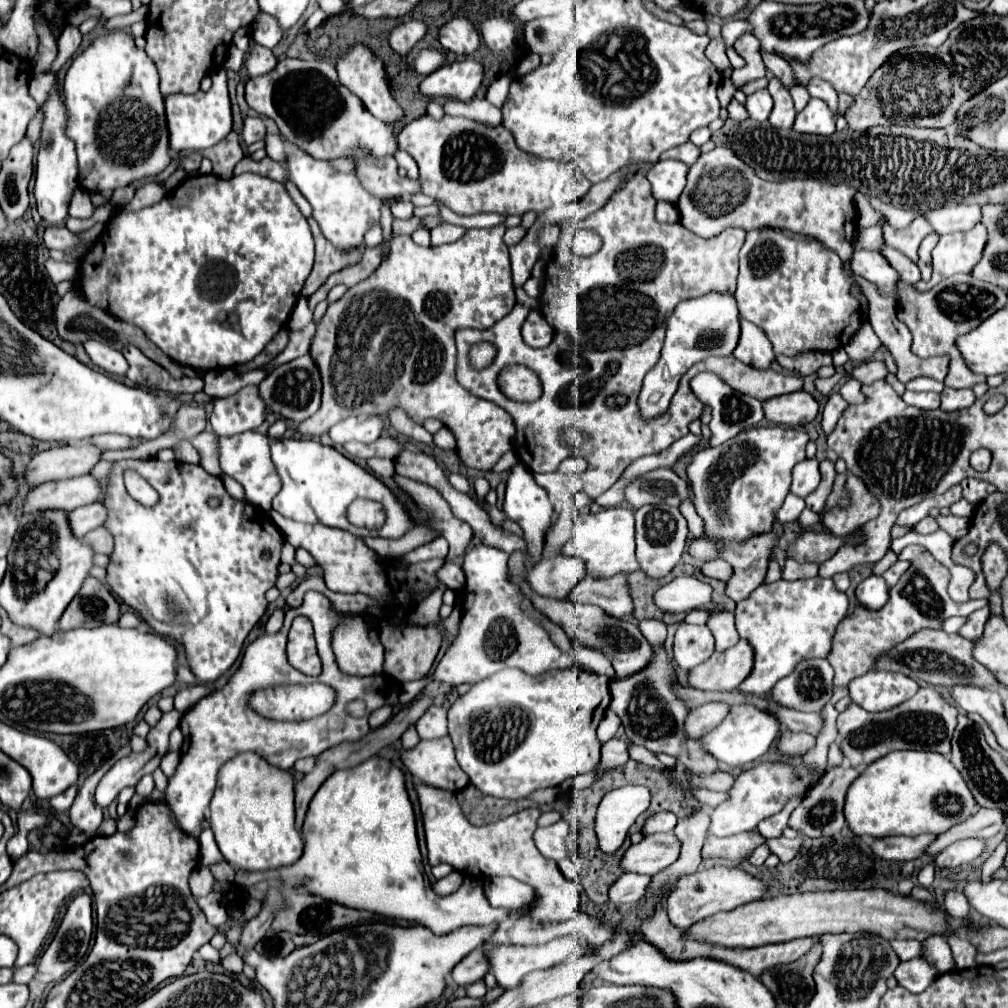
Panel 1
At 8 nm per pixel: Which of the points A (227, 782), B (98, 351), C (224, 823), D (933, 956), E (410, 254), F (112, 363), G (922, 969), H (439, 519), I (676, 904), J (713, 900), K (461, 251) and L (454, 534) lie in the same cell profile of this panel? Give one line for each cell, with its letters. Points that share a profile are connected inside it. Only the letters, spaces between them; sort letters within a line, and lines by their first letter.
A C
B F
D
E K
G
H L
I J

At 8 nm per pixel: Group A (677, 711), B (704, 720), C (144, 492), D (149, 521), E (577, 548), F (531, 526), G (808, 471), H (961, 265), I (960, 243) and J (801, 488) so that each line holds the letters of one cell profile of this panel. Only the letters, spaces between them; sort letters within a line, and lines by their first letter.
A
B
C
D
E
F
G J
H I

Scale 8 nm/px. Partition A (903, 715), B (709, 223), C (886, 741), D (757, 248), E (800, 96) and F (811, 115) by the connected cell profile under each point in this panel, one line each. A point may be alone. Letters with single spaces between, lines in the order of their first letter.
A C
B
D
E
F

